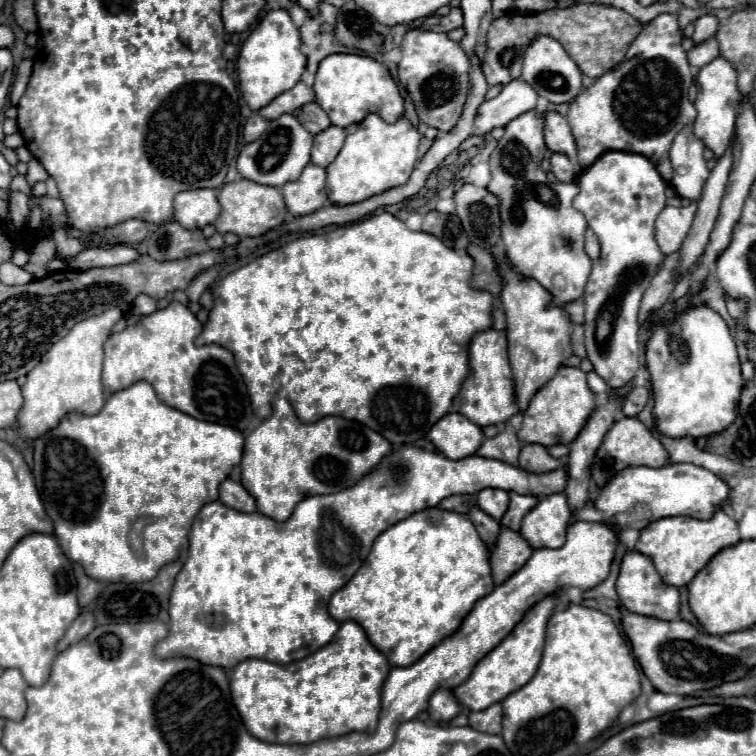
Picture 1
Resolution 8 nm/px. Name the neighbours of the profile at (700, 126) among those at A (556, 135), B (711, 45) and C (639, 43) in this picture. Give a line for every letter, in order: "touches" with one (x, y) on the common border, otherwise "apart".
A: apart
B: touches (708, 62)
C: touches (696, 112)

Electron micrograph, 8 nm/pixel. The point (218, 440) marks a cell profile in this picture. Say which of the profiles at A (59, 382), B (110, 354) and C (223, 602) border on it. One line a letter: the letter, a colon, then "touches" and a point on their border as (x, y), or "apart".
A: touches (68, 412)
B: touches (177, 408)
C: touches (193, 521)

